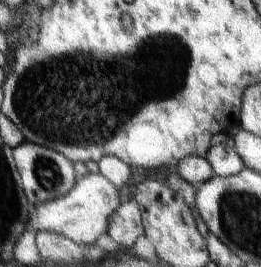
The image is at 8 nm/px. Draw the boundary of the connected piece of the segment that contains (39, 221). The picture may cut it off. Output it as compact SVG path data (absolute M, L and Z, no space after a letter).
M92 172L85 176L78 174L76 184L72 186L72 190L66 196L35 206L36 214L29 215L26 229L58 232L78 244L90 246L100 236L106 234L110 217L113 216L113 212L118 210L118 206L120 206L119 190L114 188L102 174Z

